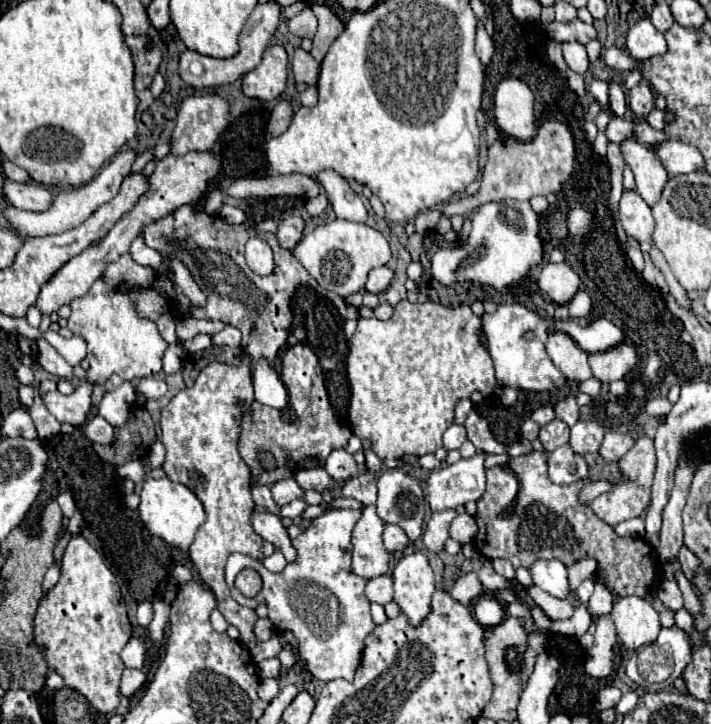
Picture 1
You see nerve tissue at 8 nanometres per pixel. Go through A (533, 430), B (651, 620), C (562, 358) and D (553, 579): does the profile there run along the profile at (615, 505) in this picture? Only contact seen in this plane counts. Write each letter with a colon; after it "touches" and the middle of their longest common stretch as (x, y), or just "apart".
A: apart
B: apart
C: apart
D: apart

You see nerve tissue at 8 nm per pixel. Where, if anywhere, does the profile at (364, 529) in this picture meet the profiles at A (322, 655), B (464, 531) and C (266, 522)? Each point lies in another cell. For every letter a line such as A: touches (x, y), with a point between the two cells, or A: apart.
A: touches (350, 550)
B: apart
C: apart

